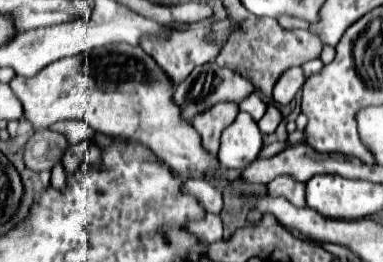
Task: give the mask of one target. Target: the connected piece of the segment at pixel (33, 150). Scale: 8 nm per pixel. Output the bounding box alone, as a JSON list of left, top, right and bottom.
[23,129,69,171]

